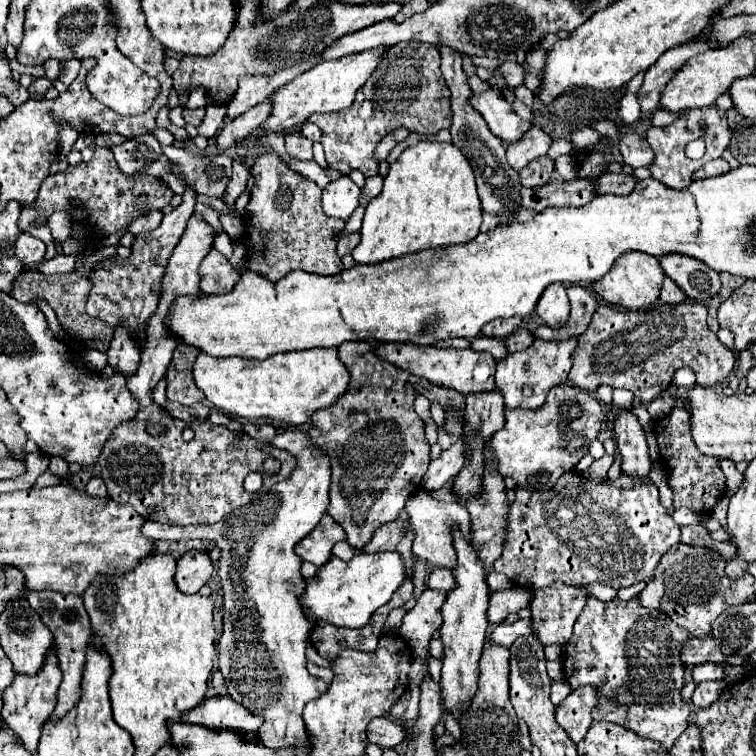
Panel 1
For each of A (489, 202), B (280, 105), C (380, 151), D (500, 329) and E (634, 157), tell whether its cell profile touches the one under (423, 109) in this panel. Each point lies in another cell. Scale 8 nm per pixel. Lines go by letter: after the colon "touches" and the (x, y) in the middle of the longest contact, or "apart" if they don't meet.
A: touches (447, 86)
B: touches (355, 94)
C: touches (386, 135)
D: apart
E: apart

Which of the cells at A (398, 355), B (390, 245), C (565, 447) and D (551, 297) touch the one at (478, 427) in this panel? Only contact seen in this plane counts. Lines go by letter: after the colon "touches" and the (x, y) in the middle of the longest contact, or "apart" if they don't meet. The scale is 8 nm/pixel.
A: touches (480, 392)
B: apart
C: touches (500, 429)
D: apart

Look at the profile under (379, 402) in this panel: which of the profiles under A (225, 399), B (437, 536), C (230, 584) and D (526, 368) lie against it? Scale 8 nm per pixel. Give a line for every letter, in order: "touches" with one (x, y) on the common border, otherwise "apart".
A: touches (345, 390)
B: touches (410, 497)
C: touches (329, 466)
D: apart

